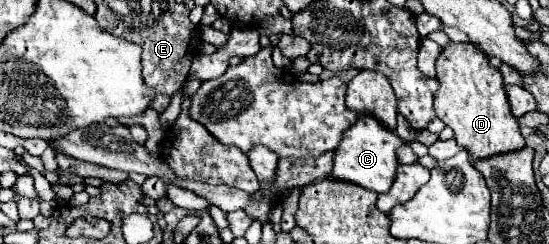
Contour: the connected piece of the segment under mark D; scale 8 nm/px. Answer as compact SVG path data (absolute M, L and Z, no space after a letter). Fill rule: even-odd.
M450 42L438 56L436 78L440 82L434 96L436 116L454 130L456 142L468 150L470 160L484 160L524 148L524 136L510 112L502 74L488 64L484 52L472 44Z

